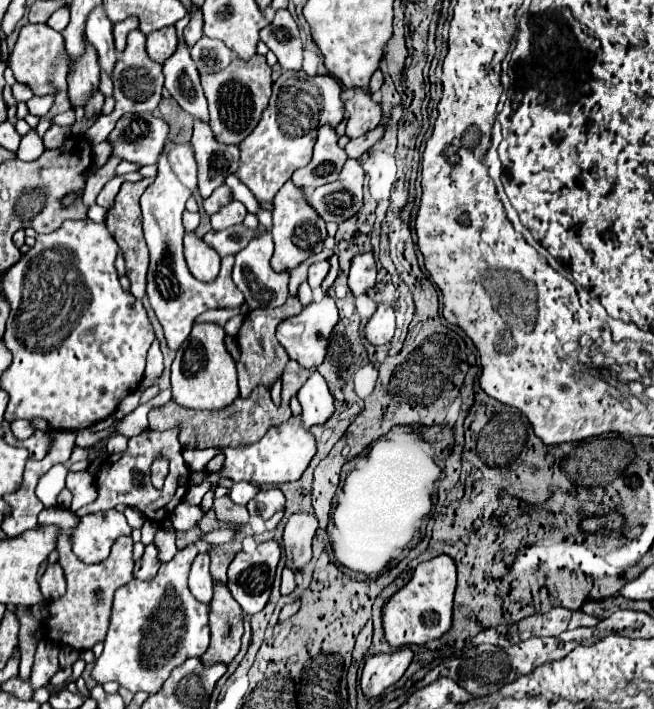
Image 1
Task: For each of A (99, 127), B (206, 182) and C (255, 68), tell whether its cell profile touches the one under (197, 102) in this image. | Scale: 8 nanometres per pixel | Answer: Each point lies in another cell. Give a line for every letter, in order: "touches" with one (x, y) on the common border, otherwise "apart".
A: touches (163, 75)
B: touches (201, 121)
C: touches (205, 98)

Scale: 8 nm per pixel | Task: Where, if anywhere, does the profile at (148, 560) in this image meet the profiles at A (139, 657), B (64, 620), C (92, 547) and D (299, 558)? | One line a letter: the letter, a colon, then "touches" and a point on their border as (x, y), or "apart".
A: touches (148, 580)
B: touches (132, 570)
C: apart
D: apart

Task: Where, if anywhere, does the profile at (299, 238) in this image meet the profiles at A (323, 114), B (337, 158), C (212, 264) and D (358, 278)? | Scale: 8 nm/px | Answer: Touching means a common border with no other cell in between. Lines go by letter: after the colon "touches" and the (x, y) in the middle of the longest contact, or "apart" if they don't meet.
A: touches (279, 189)
B: touches (296, 186)
C: apart
D: apart

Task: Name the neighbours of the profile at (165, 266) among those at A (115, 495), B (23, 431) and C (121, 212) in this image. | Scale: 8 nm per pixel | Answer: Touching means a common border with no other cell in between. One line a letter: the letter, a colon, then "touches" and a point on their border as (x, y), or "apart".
A: apart
B: apart
C: touches (144, 236)

